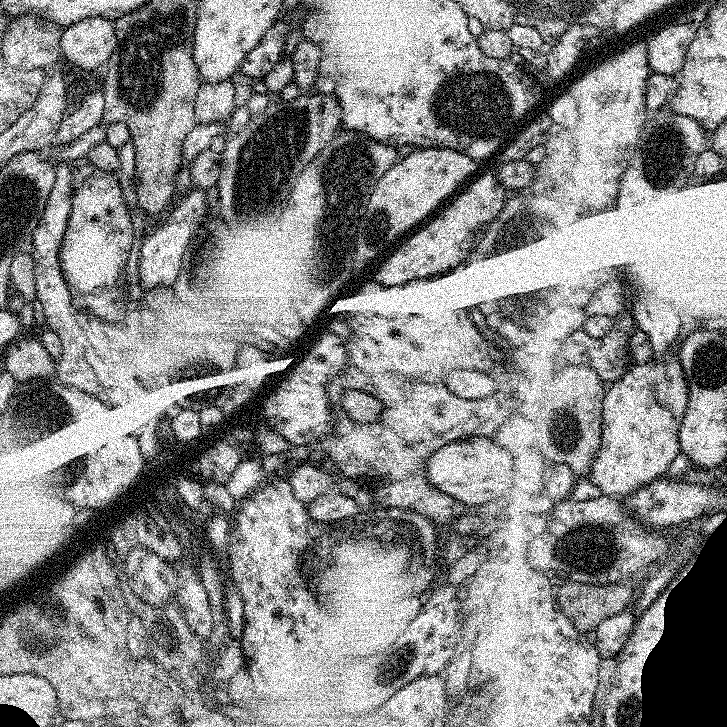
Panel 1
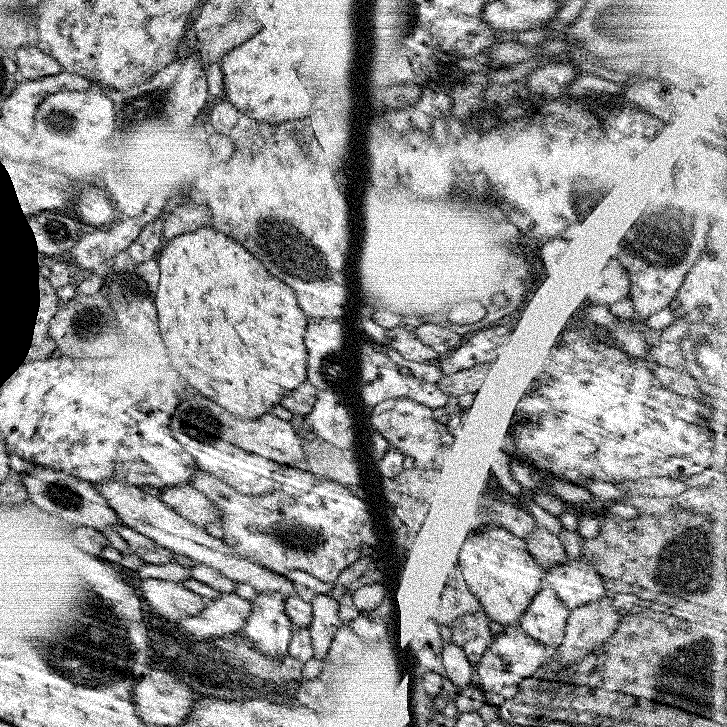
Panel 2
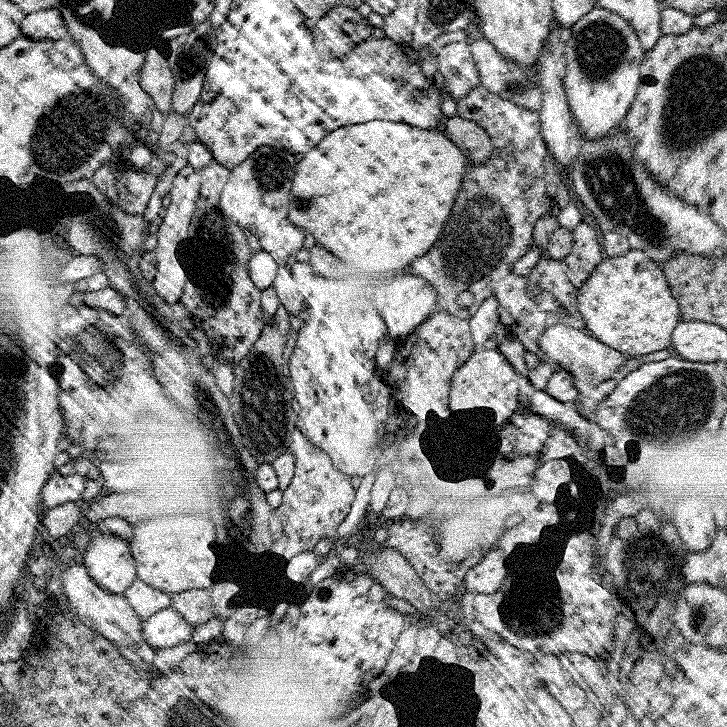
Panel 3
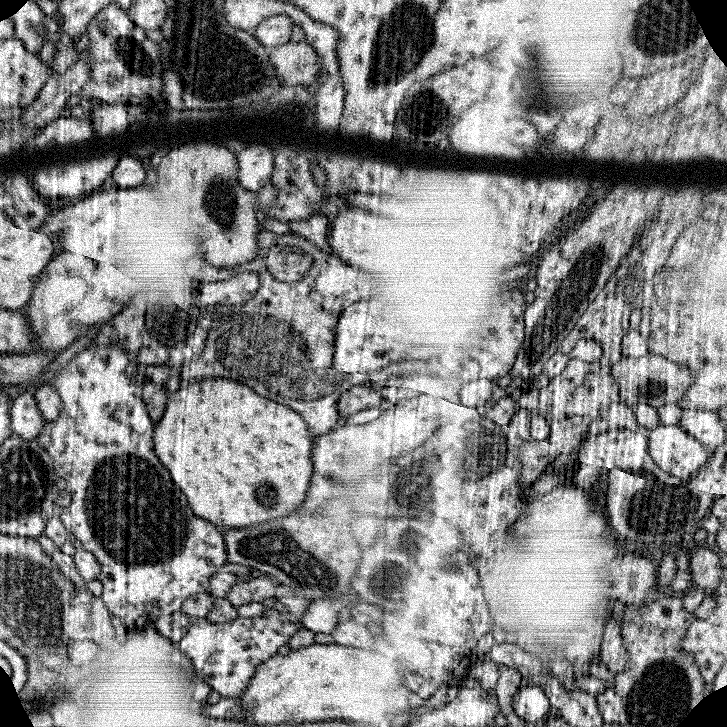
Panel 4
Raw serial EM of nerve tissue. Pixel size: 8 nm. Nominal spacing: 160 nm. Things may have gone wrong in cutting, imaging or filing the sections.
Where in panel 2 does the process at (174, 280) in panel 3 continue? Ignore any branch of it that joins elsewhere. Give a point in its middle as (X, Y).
(143, 513)

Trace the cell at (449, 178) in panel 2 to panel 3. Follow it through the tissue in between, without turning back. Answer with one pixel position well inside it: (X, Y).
(531, 430)

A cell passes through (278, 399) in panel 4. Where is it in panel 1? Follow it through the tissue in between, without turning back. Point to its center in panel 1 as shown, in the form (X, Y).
(403, 341)

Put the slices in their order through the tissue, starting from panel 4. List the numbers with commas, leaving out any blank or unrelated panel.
4, 1, 3, 2

